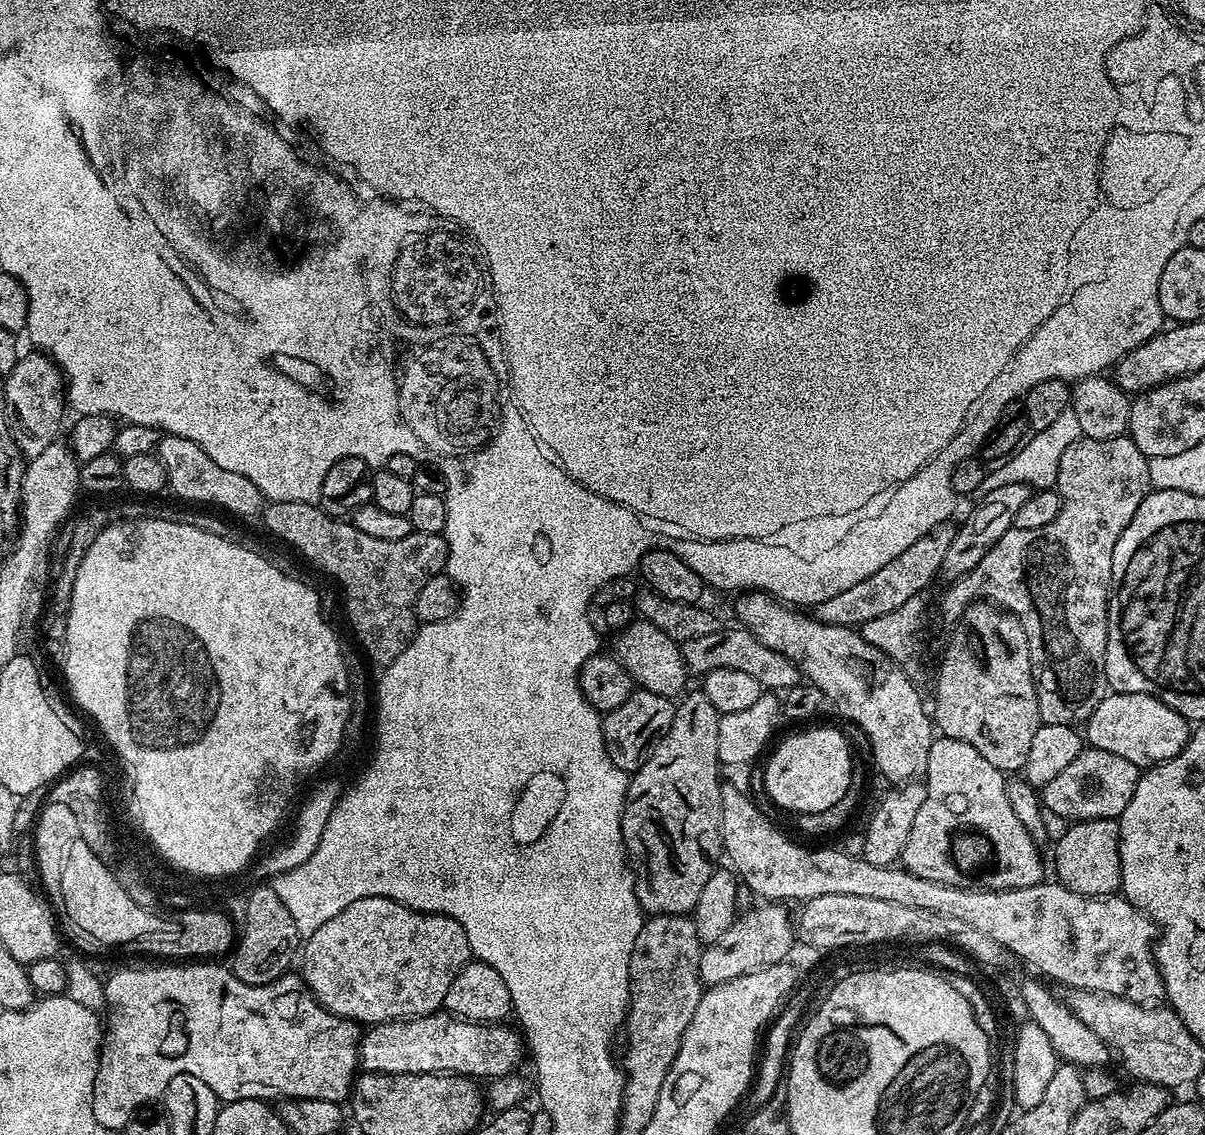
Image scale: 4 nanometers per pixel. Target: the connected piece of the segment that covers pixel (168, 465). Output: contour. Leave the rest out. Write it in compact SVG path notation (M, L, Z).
M161 435L154 454L166 470L168 488L174 495L181 496L184 500L193 500L192 504L196 506L213 504L213 509L225 508L236 516L261 515L266 501L258 486L254 486L250 478L242 478L242 474L234 474L234 470L222 470L222 466L215 464L206 454L206 450L202 450L200 444L190 442L190 438Z

